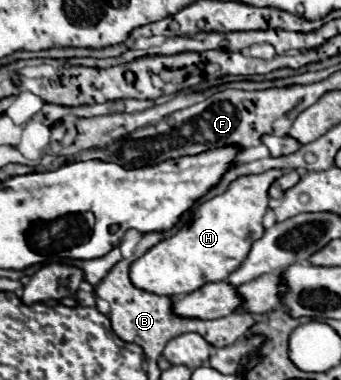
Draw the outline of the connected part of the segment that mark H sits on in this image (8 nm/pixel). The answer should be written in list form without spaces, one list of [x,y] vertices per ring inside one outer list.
[[[270,169],[260,175],[238,177],[226,193],[204,201],[188,227],[154,245],[146,255],[130,267],[130,279],[138,289],[156,295],[188,295],[210,281],[224,281],[232,275],[250,253],[250,245],[262,237],[262,217],[268,209],[268,189],[282,175],[280,169]]]

